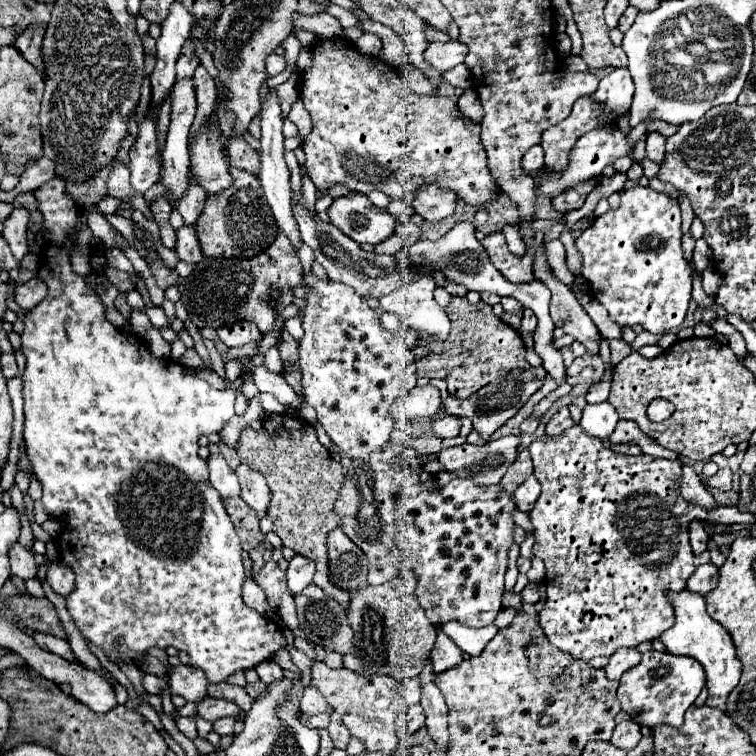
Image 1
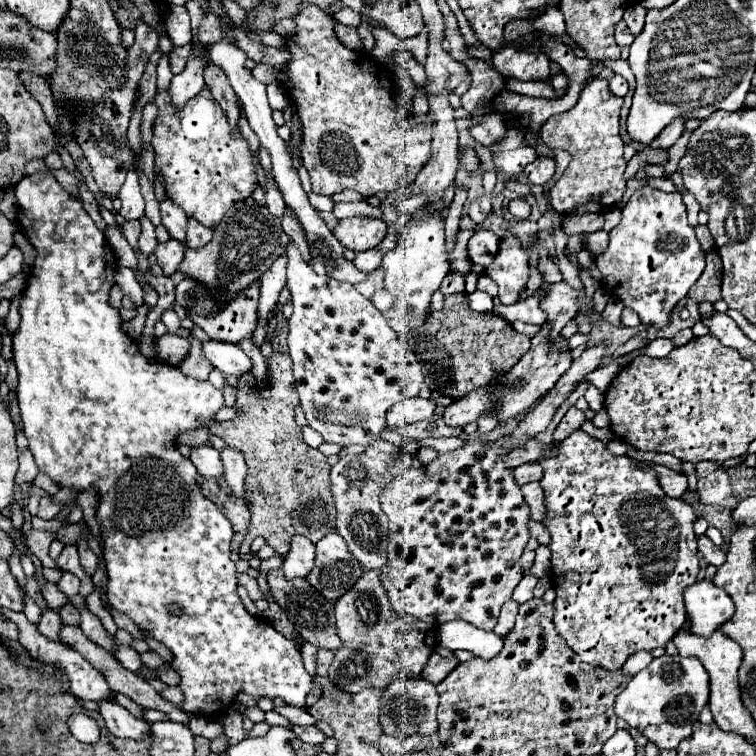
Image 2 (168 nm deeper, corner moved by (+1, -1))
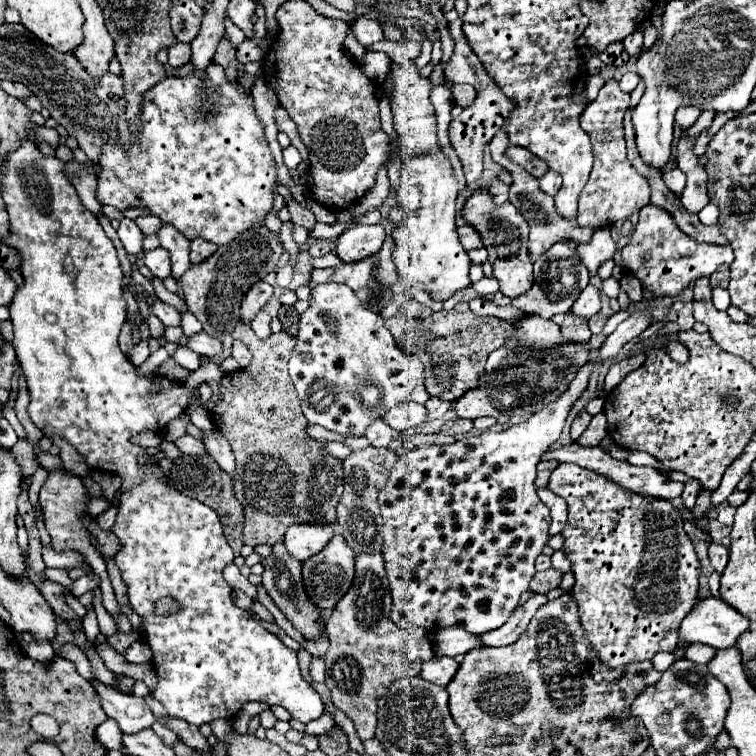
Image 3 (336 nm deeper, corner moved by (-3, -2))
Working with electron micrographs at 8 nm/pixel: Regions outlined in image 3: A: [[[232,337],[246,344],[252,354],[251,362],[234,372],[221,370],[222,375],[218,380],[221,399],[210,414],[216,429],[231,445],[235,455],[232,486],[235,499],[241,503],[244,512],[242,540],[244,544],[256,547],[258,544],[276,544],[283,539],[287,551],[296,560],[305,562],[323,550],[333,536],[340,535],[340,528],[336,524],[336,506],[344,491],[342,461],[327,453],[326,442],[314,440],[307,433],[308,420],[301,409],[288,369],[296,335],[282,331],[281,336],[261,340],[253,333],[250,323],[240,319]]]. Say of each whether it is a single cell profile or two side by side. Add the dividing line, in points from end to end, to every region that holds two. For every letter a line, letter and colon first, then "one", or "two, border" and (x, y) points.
A: two, border (335, 523), (295, 523), (284, 532), (282, 538)

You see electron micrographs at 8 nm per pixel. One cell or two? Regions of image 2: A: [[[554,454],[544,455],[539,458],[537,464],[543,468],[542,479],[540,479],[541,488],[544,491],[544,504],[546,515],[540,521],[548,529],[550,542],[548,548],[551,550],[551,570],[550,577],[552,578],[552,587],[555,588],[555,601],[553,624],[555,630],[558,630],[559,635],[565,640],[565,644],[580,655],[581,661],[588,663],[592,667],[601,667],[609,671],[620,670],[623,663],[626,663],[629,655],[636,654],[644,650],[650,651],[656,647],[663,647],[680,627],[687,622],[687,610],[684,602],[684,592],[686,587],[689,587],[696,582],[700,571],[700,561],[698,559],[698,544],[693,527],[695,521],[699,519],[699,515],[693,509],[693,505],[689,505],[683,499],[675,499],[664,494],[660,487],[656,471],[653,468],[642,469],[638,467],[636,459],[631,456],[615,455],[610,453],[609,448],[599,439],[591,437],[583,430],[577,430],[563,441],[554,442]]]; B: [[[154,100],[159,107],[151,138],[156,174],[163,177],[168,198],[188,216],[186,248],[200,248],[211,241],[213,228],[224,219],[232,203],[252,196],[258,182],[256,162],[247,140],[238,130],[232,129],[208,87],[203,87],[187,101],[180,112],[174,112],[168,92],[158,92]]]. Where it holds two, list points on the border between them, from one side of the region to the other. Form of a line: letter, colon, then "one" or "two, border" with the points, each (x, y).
A: one
B: two, border (188, 218), (196, 218), (211, 230)

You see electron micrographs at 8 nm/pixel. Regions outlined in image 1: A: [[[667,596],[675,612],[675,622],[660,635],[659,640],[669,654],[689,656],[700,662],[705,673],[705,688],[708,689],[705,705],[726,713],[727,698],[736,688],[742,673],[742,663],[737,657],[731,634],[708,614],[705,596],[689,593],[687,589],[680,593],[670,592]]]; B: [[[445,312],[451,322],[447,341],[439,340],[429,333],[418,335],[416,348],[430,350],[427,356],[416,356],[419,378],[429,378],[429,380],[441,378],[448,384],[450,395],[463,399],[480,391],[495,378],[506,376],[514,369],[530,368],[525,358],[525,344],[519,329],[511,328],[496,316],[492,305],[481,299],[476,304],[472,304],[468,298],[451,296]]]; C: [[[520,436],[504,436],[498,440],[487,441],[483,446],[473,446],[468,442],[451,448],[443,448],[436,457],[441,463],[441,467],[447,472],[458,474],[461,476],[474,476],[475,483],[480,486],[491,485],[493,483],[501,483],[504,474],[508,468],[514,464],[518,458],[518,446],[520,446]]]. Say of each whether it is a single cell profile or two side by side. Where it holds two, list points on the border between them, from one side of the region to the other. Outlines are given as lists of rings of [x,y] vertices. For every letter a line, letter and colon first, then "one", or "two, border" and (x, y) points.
A: one
B: one
C: one

